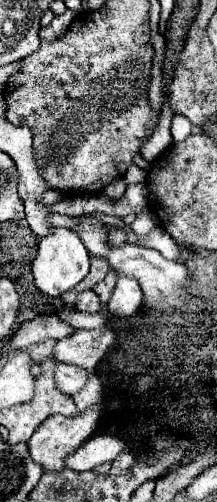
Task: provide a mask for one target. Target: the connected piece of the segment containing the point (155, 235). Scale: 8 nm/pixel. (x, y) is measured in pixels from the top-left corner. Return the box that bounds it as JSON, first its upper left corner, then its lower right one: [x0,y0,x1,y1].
[126,226,180,260]

